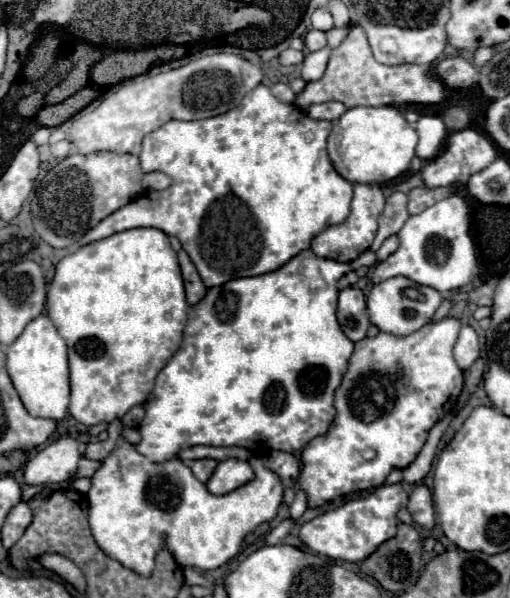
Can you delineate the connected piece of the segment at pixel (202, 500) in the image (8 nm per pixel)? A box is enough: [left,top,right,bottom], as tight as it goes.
[90,441,282,577]

